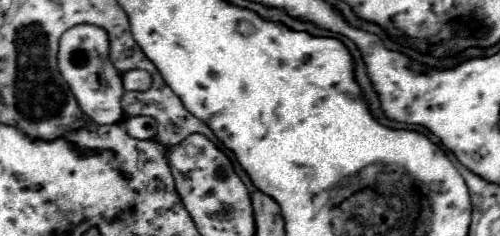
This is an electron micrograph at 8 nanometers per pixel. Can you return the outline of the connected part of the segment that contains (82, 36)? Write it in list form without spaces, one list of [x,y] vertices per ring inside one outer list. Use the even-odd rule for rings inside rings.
[[[76,25],[68,29],[60,39],[58,51],[58,67],[70,91],[74,93],[80,109],[96,123],[96,125],[112,125],[120,123],[120,97],[124,93],[122,79],[110,59],[106,59],[106,79],[102,79],[102,35],[108,35],[102,27],[96,25]]]

